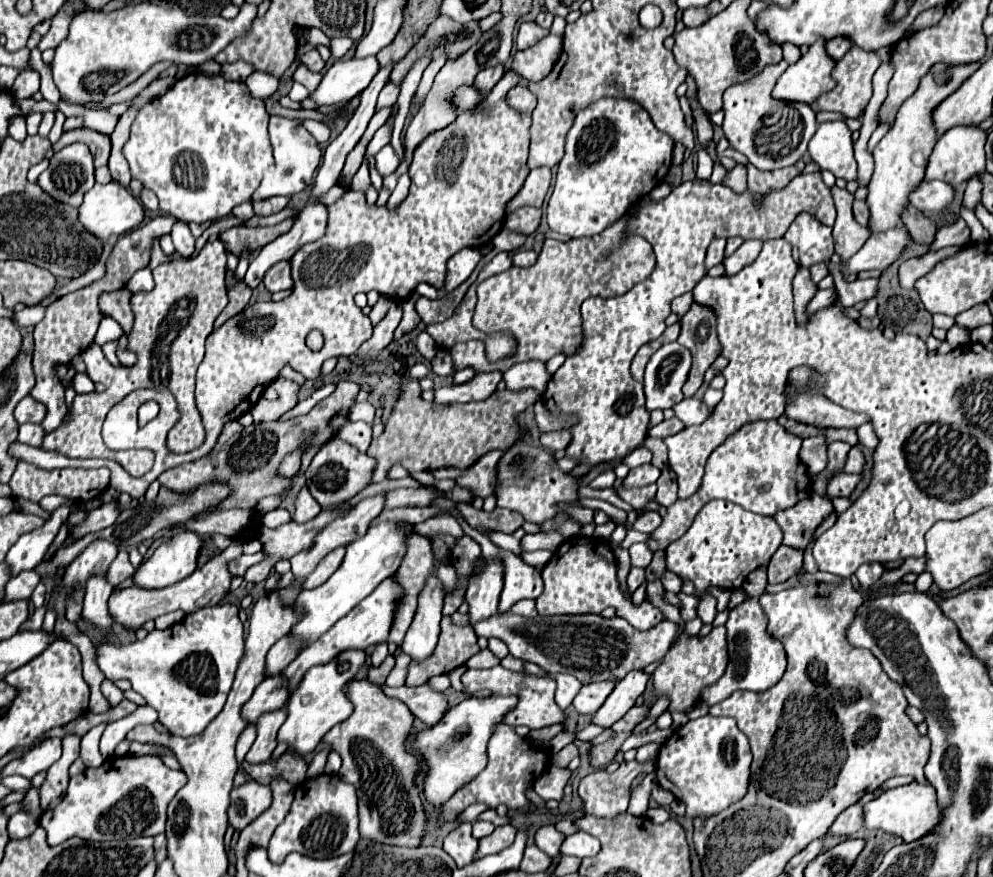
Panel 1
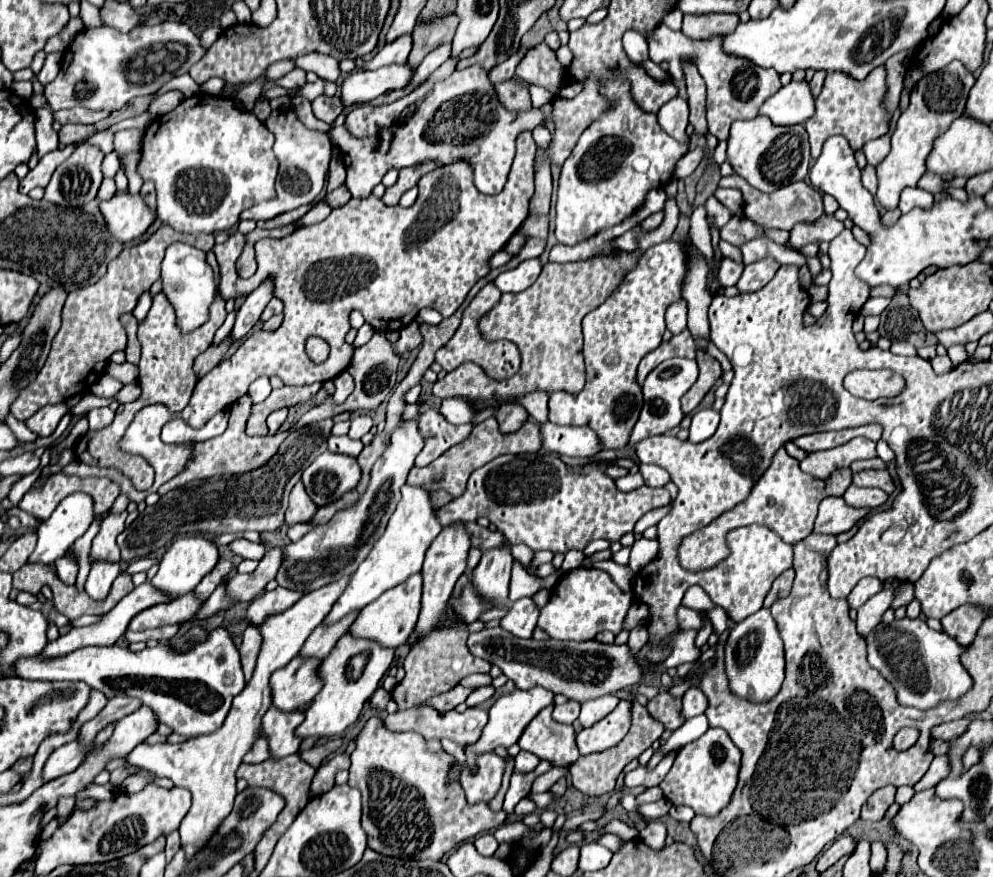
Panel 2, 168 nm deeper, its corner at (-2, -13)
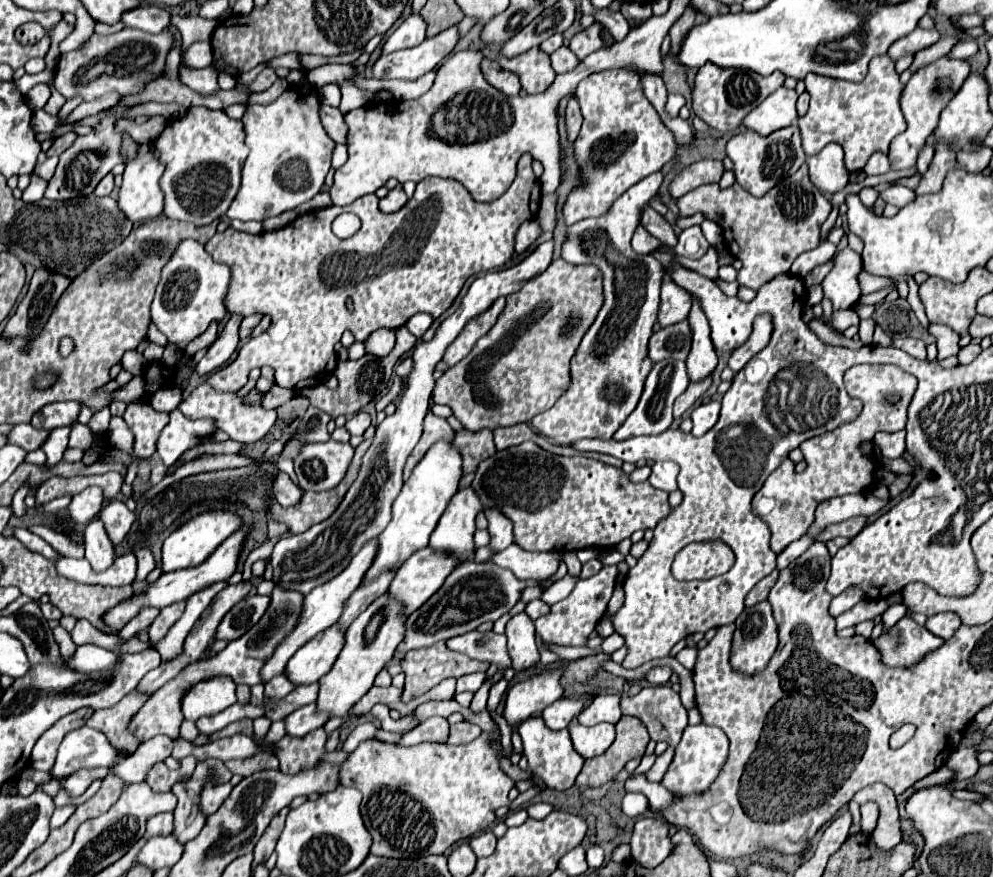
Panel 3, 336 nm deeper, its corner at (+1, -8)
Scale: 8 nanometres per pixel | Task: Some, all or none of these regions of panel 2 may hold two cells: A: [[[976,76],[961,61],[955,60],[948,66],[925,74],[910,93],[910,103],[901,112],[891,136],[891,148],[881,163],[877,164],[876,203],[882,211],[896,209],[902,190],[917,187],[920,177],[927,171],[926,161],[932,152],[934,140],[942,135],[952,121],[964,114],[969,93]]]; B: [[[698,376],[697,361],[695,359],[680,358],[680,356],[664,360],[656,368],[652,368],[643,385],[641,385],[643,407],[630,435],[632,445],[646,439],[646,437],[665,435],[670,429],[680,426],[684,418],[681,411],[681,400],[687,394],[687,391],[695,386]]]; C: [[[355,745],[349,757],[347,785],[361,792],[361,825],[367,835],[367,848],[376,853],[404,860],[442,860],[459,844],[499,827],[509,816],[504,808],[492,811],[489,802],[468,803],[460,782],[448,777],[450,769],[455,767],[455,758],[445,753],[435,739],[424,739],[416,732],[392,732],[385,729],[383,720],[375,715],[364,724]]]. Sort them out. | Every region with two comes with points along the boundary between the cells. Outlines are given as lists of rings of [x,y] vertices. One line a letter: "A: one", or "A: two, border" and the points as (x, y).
A: one
B: one
C: one

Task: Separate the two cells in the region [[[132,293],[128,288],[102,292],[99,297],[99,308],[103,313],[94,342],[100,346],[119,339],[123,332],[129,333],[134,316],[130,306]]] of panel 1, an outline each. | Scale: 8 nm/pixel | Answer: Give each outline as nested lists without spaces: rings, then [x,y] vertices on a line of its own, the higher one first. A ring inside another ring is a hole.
[[[128,288],[116,291],[102,292],[99,297],[99,308],[102,313],[113,316],[125,333],[132,328],[134,316],[130,306],[132,293]]]
[[[103,313],[103,318],[94,337],[94,342],[100,346],[105,345],[109,341],[119,339],[123,332],[120,324],[118,324],[117,320],[114,320],[113,316]]]

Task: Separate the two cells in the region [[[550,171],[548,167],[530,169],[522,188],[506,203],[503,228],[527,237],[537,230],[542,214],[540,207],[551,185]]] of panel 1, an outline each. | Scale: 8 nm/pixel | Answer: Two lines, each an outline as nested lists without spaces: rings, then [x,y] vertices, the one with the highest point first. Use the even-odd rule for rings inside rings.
[[[548,167],[530,169],[522,188],[519,188],[515,197],[506,203],[505,212],[511,213],[525,206],[540,209],[551,185],[550,171],[551,169]]]
[[[525,206],[505,215],[503,228],[509,232],[529,236],[537,230],[541,221],[541,210],[536,207]]]

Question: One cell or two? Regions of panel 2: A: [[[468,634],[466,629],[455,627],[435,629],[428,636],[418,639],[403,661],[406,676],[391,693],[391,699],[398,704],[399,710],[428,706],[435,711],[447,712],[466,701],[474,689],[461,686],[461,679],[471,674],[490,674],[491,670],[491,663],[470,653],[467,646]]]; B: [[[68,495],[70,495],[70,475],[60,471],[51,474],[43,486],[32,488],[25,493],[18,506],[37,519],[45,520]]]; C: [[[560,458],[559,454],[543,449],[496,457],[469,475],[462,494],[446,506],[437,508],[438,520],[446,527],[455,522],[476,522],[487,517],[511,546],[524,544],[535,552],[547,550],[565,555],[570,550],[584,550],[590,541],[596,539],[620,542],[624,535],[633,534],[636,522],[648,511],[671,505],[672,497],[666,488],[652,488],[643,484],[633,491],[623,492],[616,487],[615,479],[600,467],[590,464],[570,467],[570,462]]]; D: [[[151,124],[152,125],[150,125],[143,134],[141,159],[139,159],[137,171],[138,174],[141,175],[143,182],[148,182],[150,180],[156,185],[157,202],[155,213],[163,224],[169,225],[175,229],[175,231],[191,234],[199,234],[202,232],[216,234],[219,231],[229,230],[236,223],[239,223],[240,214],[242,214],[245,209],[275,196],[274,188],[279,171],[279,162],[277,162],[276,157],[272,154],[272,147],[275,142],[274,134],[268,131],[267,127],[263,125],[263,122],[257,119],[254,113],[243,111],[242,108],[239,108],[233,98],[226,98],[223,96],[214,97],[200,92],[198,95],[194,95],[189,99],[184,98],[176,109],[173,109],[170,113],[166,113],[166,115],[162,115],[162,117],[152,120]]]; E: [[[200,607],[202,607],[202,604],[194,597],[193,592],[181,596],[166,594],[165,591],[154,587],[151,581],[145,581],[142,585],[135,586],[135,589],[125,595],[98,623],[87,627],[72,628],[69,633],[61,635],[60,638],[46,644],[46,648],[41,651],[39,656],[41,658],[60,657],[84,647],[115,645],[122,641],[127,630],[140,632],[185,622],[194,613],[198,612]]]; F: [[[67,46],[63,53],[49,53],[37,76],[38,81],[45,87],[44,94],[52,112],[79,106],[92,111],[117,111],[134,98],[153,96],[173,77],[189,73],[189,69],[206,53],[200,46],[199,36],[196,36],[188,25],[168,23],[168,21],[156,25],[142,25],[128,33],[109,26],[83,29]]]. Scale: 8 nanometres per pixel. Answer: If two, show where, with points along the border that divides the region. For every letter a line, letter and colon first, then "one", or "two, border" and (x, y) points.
A: two, border (459, 684), (456, 684), (449, 690), (431, 696), (424, 700), (421, 705)
B: one
C: one
D: one
E: two, border (177, 598), (169, 602), (144, 608), (127, 624), (127, 629)
F: two, border (63, 53), (57, 75), (45, 87)

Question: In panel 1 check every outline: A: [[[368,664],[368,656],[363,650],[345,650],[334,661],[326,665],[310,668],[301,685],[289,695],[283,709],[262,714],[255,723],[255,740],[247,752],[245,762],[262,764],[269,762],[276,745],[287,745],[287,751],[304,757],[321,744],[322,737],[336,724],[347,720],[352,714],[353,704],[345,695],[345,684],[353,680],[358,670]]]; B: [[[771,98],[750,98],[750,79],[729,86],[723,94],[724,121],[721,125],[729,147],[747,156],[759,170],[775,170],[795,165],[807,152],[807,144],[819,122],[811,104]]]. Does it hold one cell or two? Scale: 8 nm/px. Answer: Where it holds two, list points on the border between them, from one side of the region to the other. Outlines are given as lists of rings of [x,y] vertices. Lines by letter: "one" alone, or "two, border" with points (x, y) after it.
A: two, border (284, 707), (286, 717), (276, 732), (275, 740), (277, 744)
B: one

